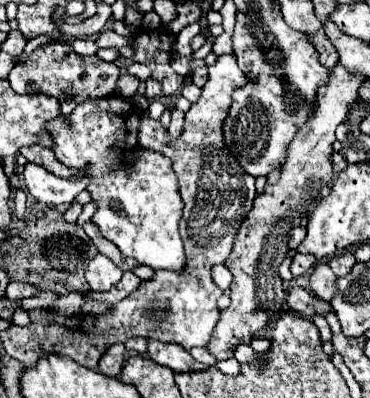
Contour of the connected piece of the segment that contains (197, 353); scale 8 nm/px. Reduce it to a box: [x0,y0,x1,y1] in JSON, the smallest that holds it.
[190,347,217,366]

